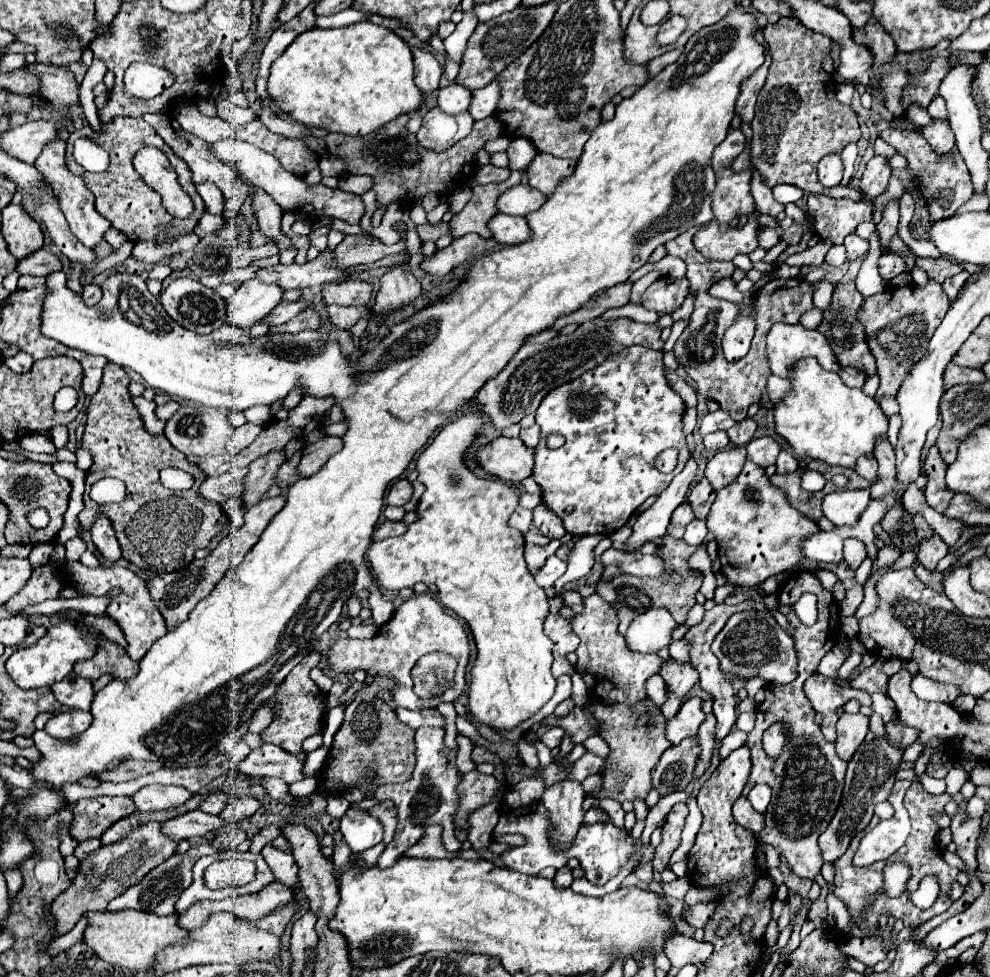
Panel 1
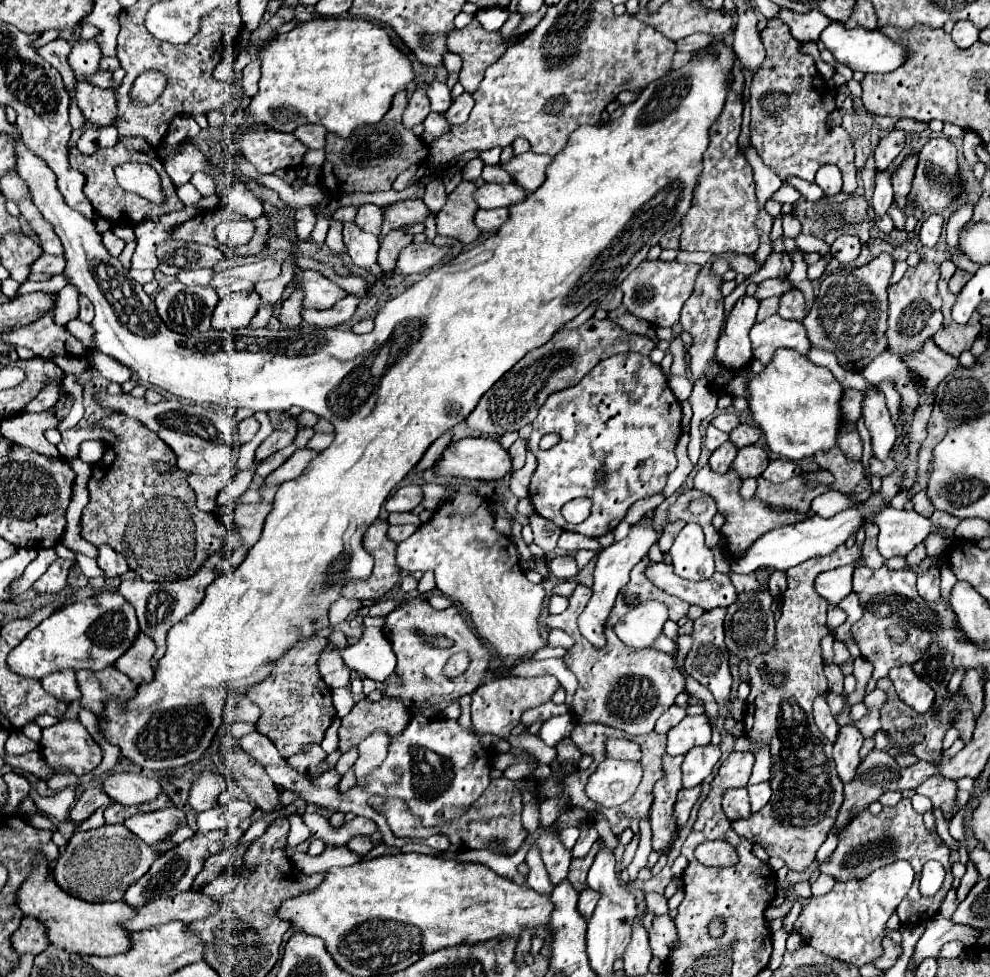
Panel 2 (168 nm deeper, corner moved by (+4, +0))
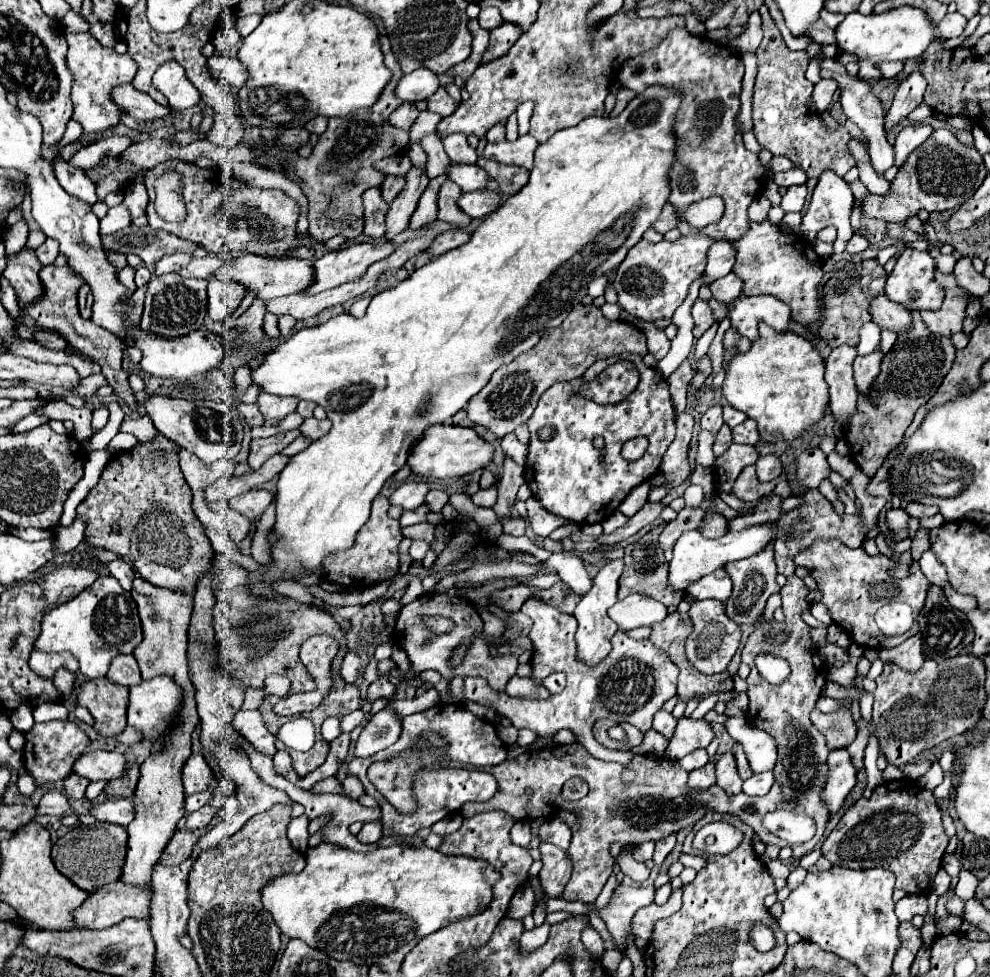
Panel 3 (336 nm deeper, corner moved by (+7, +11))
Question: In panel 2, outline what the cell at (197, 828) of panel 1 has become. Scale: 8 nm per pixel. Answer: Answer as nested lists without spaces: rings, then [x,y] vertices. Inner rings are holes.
[[[165,807],[151,813],[139,813],[123,821],[123,825],[135,833],[139,839],[143,839],[147,845],[159,843],[159,839],[165,839],[167,835],[175,833],[179,825],[185,825],[185,811],[177,807]]]

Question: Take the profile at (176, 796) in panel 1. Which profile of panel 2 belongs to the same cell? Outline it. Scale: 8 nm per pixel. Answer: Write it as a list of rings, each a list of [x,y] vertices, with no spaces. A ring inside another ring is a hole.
[[[115,771],[105,777],[103,791],[117,803],[139,805],[155,799],[161,793],[157,779],[133,771]]]

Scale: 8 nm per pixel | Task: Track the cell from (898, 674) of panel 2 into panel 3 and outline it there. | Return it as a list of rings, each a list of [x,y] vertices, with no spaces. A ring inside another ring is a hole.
[[[912,636],[890,650],[880,650],[880,660],[884,664],[894,664],[906,672],[918,672],[924,664],[924,656],[920,650],[920,636]]]

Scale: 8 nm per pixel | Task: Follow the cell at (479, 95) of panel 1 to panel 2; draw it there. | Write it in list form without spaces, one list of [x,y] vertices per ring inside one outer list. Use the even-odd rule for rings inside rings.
[[[463,93],[461,97],[455,97],[453,103],[451,103],[451,107],[443,113],[445,119],[447,119],[447,123],[451,123],[451,125],[465,123],[465,121],[469,119],[469,113],[471,113],[471,109],[473,109],[473,103],[475,103],[475,101],[471,99],[469,93]]]

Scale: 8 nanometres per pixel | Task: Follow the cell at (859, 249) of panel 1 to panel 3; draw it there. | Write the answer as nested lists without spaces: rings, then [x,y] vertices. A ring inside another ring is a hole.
[[[854,234],[854,236],[848,240],[848,244],[846,244],[846,252],[850,252],[850,254],[862,252],[862,250],[866,250],[866,248],[868,248],[868,242],[866,242],[866,238],[860,236],[860,234]]]

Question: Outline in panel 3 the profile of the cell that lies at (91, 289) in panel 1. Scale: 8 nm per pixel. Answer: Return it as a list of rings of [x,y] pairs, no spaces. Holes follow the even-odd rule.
[[[86,284],[78,290],[78,304],[80,304],[80,314],[84,318],[90,318],[92,316],[92,292]]]

